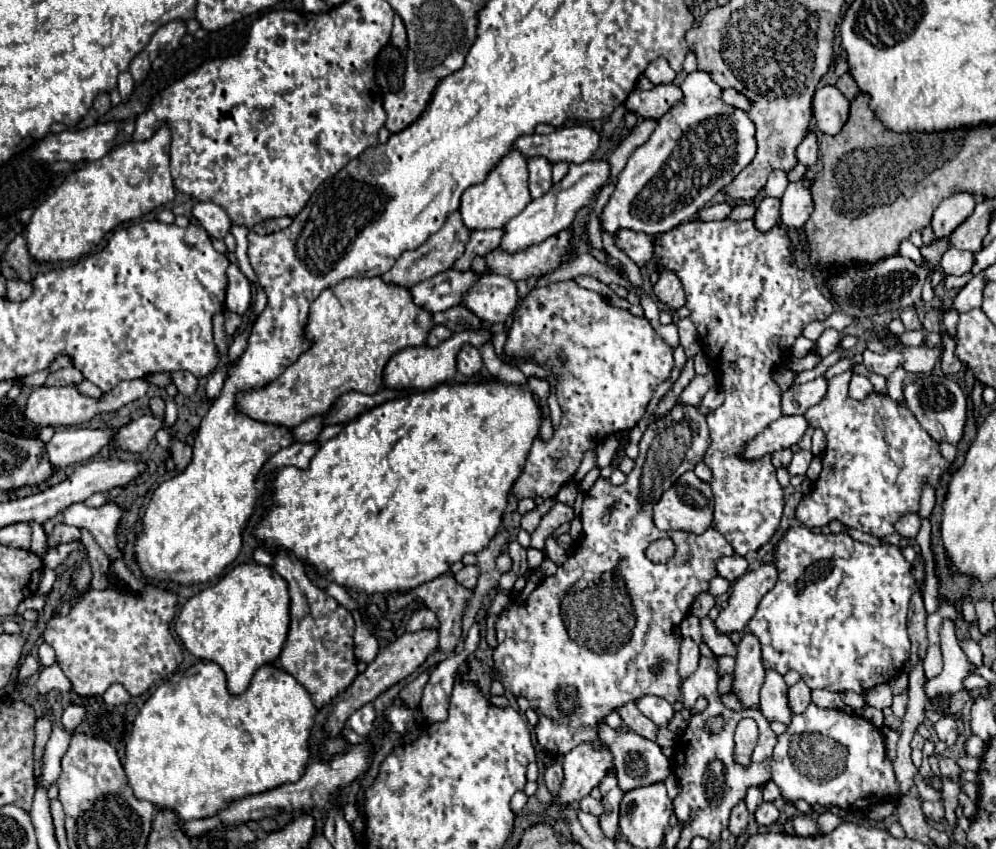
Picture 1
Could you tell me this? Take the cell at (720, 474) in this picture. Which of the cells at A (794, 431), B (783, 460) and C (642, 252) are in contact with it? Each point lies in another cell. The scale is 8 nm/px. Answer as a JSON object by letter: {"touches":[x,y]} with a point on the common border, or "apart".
{"A":{"touches":[754,438]},"B":{"touches":[772,462]},"C":{"touches":[652,247]}}

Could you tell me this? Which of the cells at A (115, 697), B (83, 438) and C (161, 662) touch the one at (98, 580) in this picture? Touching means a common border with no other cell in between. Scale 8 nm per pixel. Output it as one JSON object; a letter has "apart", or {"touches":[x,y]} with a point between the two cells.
{"A":"apart","B":"apart","C":{"touches":[98,588]}}

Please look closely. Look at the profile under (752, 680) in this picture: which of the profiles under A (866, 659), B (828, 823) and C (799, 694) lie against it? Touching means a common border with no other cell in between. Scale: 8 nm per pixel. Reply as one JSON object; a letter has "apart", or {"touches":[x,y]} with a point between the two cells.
{"A":{"touches":[760,648]},"B":"apart","C":"apart"}

